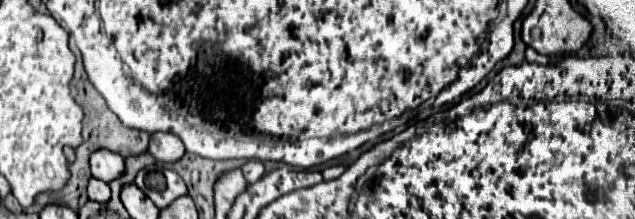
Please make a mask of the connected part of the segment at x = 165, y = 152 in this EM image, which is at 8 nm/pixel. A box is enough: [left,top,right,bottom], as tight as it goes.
[148,132,184,162]

